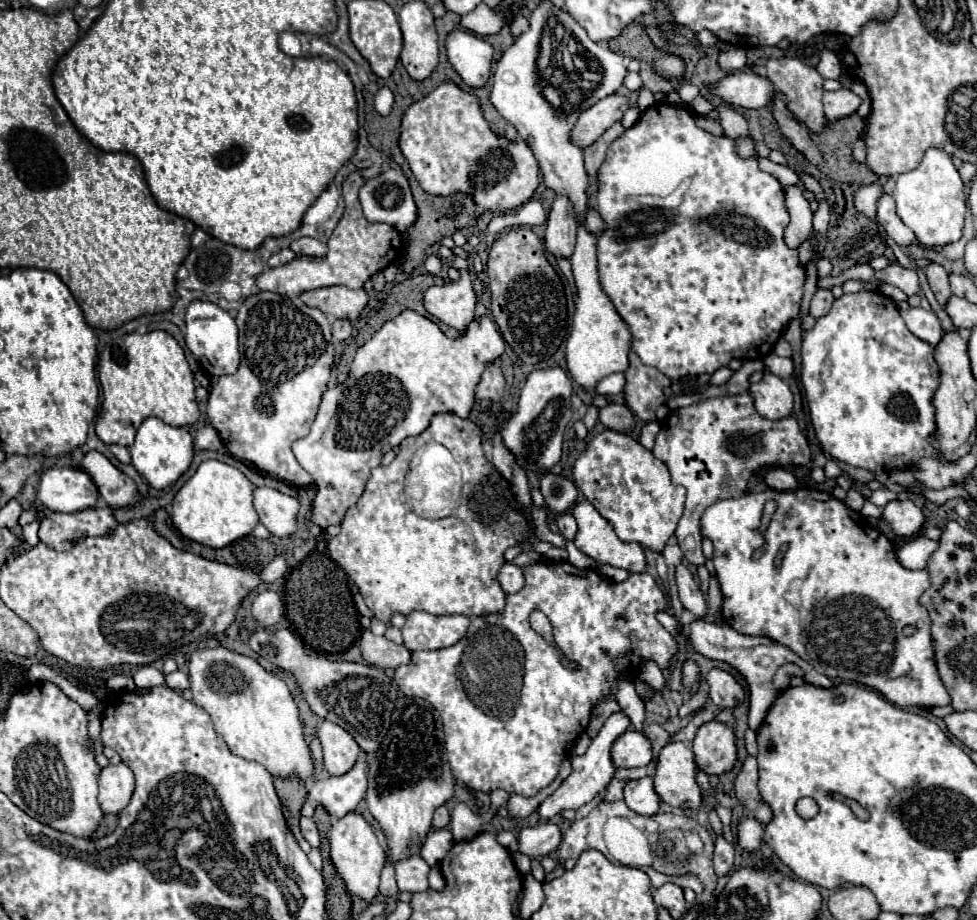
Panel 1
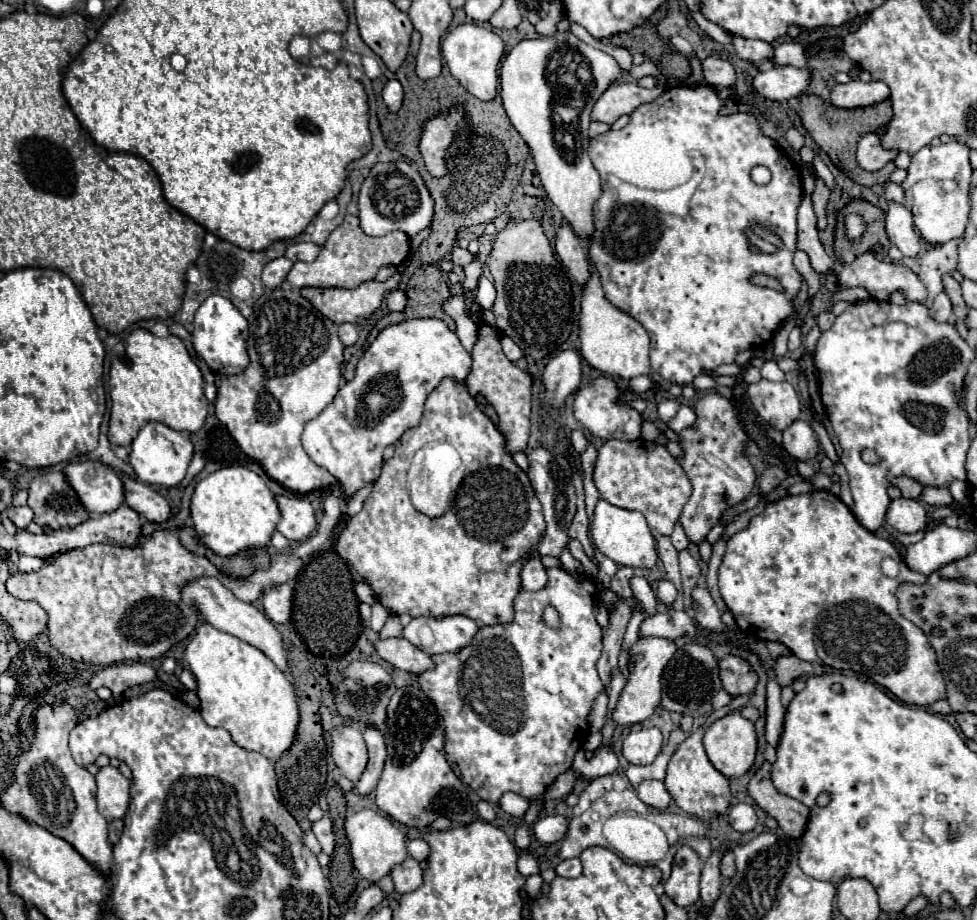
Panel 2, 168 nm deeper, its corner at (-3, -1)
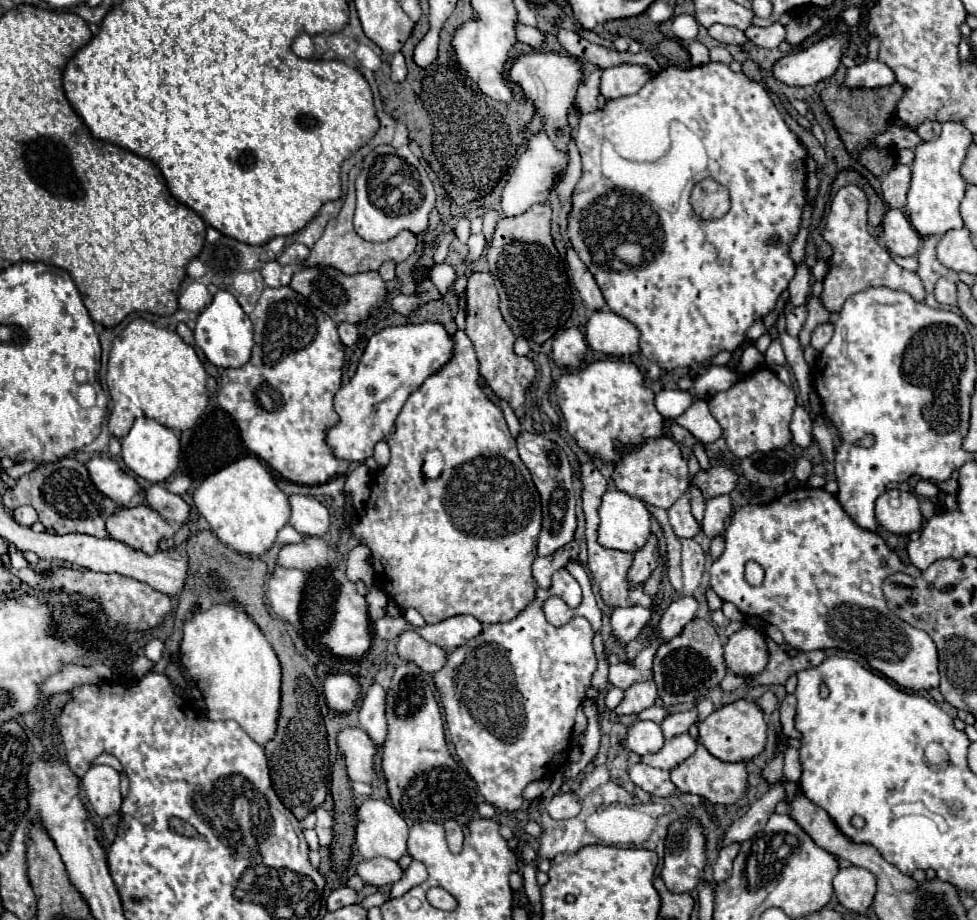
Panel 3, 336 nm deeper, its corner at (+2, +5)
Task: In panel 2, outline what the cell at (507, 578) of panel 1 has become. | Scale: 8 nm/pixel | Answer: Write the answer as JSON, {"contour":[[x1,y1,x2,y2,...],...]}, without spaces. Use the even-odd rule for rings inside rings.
{"contour":[[540,555,530,559,524,567,522,567,522,587,528,591,538,591,548,583,548,575,546,575,546,567,540,561]]}

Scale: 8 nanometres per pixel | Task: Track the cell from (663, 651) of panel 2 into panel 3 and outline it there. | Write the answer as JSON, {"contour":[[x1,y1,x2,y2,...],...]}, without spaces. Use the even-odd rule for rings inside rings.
{"contour":[[681,597,681,599,673,601,659,619,657,635,663,641,671,641,673,637,677,637,683,631,683,627,695,617,697,607,699,607,699,603,693,597]]}

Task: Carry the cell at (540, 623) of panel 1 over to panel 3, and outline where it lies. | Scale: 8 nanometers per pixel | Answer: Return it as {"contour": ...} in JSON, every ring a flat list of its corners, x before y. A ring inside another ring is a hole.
{"contour":[[651,535,647,545,633,555,633,563,631,563,629,571,627,571,629,587,635,587,635,585,649,579,649,575,657,567,657,557,659,557,657,555,657,539,655,539,655,535]]}

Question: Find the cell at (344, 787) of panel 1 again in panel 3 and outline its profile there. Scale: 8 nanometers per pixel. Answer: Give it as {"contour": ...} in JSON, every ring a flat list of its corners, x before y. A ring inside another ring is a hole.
{"contour":[[371,685,363,697,359,709,359,723,373,741,375,747,381,747,387,735,385,723,385,689,381,685]]}

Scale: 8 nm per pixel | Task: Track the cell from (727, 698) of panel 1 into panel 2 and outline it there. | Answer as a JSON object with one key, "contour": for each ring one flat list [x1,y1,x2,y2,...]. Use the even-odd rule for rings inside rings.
{"contour":[[726,655,720,661,720,681,722,681,722,687,732,697,738,697,738,695,754,693,758,675,746,659,742,659,738,655]]}

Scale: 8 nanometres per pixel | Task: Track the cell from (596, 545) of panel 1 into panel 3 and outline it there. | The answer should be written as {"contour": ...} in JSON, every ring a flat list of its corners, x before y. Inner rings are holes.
{"contour":[[615,489,605,491,601,497,601,507,599,507,599,529,597,529,597,541,605,549,617,549,617,551,627,551,635,553,643,549,643,545,649,539,649,511,647,507,639,501,629,497,627,493,619,493]]}

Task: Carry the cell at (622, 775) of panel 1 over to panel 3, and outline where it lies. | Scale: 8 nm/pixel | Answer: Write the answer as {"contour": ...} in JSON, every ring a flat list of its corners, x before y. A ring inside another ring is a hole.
{"contour":[[771,639,767,641,767,649,769,649,769,663,763,669,763,673,755,679,749,679,747,685,749,687,757,687,757,685,785,685,787,679,803,669,811,669,817,667,825,661,825,653,823,651,795,651,789,647,781,647]]}

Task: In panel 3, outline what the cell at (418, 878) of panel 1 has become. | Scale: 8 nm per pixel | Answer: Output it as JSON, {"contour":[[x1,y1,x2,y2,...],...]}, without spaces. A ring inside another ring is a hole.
{"contour":[[375,857,371,861,357,863,357,875,361,875,367,885,375,885,375,887,393,885,403,877,403,873,405,869,397,861,385,857]]}

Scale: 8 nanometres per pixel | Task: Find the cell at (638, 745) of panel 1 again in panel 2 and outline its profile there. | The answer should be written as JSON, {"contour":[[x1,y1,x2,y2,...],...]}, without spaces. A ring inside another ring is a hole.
{"contour":[[658,727,630,731,622,739,622,757,634,765,648,765,662,749,662,733]]}

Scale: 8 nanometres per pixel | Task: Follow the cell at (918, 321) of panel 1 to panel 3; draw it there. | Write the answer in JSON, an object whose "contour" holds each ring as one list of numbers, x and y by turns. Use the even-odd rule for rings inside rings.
{"contour":[[939,279,937,285,935,285,935,299,937,299,937,303,941,303,941,305,955,305,955,299,957,299,955,289,957,287,955,287,953,281]]}

